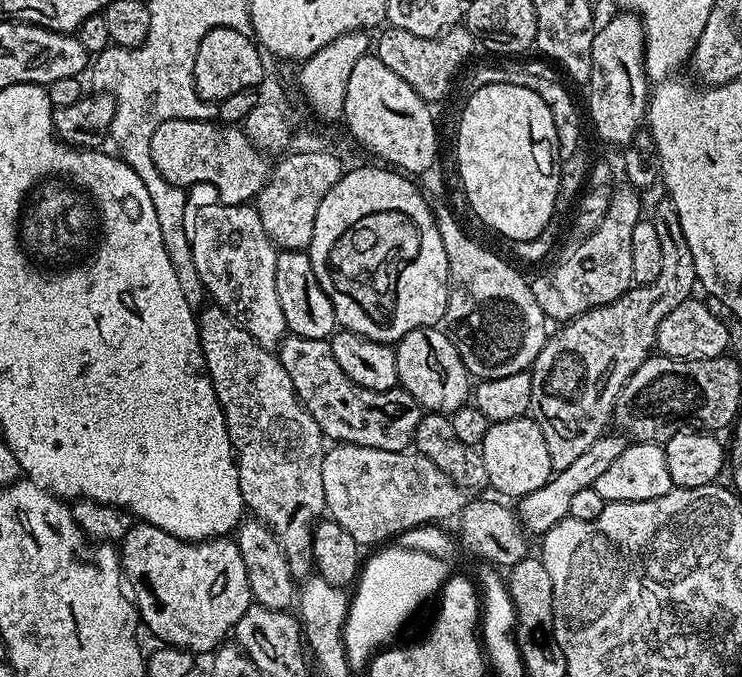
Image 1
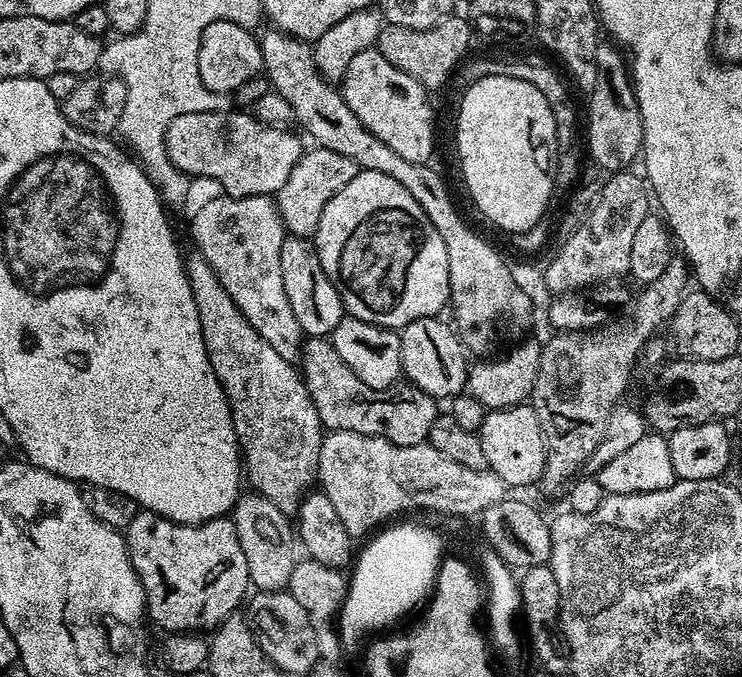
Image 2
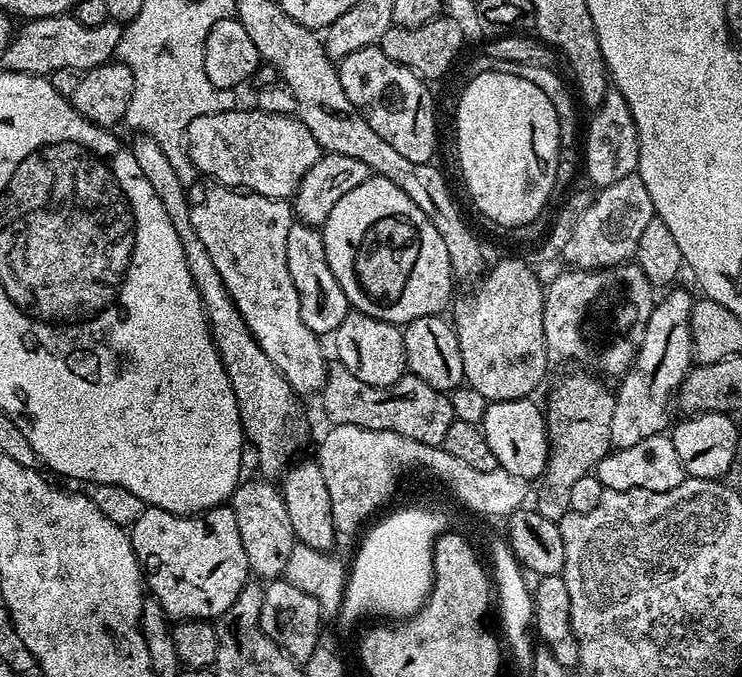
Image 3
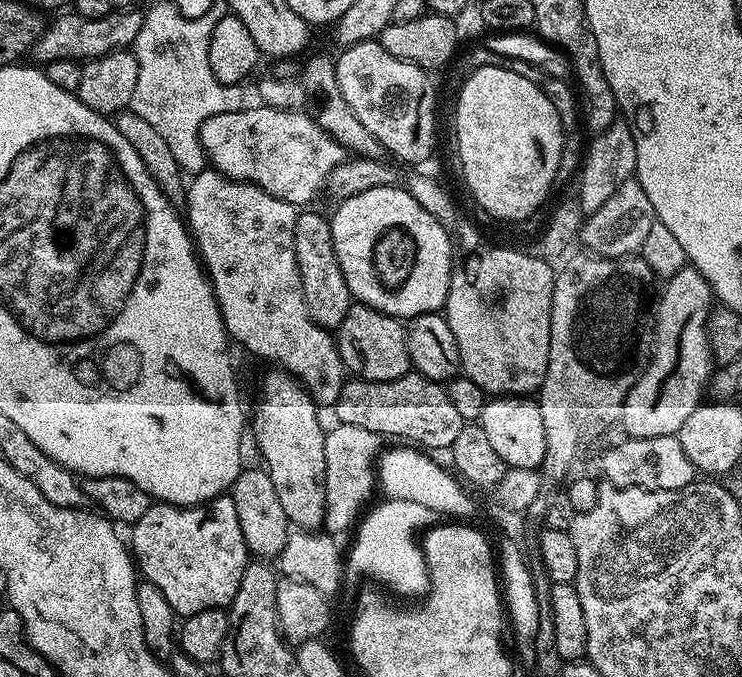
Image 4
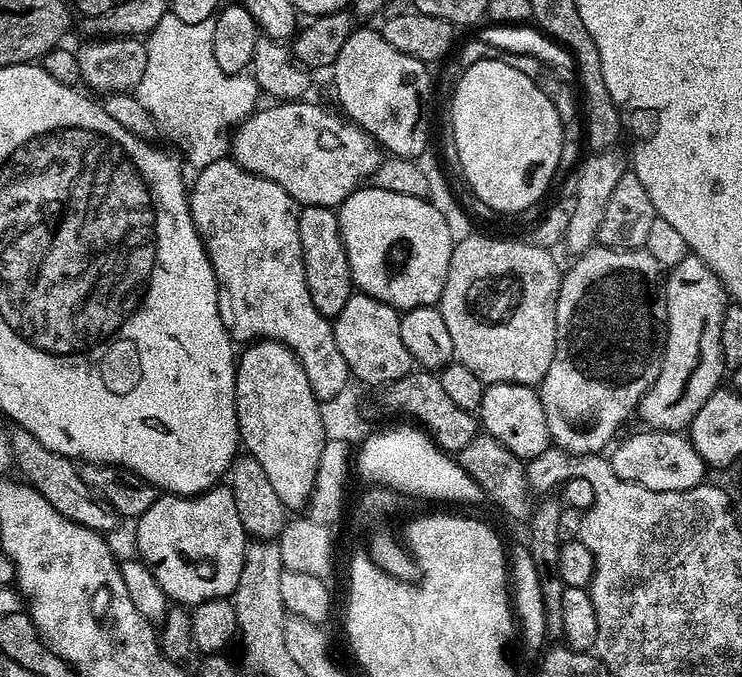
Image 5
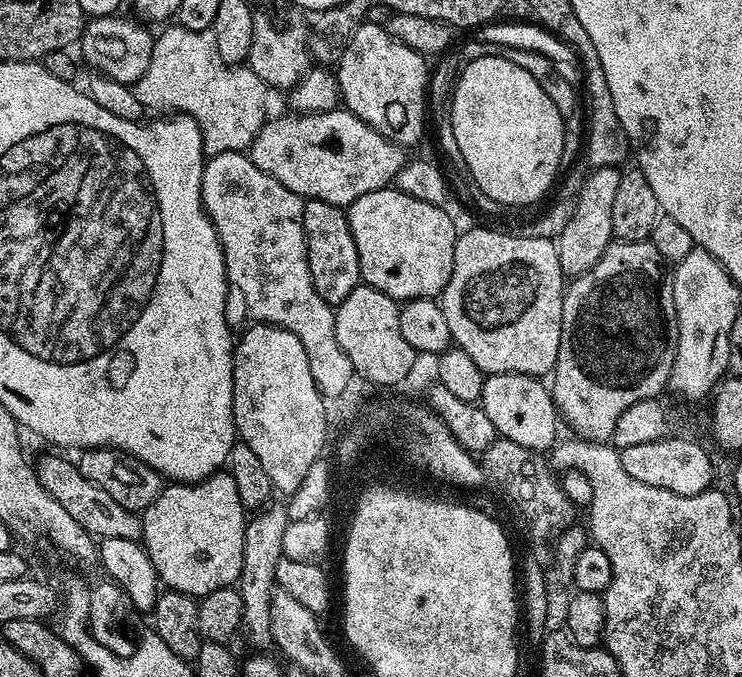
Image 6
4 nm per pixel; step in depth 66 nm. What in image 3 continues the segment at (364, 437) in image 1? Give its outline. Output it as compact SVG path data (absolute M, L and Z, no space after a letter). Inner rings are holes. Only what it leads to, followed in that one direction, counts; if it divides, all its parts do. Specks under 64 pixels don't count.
M336 362L328 369L328 377L322 393L324 412L333 425L349 424L370 431L393 431L416 442L443 445L446 430L450 430L456 419L451 399L445 393L434 390L422 378L406 374L390 388L366 386L366 382L358 382L350 370Z

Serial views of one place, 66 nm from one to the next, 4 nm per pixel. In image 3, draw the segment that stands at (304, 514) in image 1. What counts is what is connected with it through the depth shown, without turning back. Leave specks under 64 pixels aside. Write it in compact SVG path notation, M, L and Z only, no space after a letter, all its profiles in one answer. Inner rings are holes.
M136 134L133 137L133 140L130 141L130 147L134 158L138 162L138 170L142 170L146 182L150 182L150 187L154 189L154 194L158 194L158 202L162 202L162 207L166 209L166 214L170 217L170 223L173 224L174 230L178 233L178 242L182 242L182 254L186 254L186 266L190 266L194 286L202 298L208 327L212 330L212 341L218 350L222 366L230 378L232 389L236 395L238 410L240 411L240 424L244 427L247 443L251 447L252 444L256 447L256 456L260 459L260 468L265 472L261 473L268 478L274 478L272 476L276 475L276 477L279 477L293 463L294 457L292 455L299 450L300 443L304 440L304 424L300 421L301 397L292 389L290 382L286 382L286 378L282 378L282 374L274 366L274 362L270 362L270 358L266 358L262 348L248 333L248 327L238 310L238 306L234 306L234 302L228 296L226 286L222 282L222 274L218 274L218 269L214 267L210 254L206 254L206 246L202 246L202 238L198 238L198 234L194 230L190 199L188 200L187 196L189 193L182 182L178 180L169 158L166 158L166 154L156 140L143 134Z

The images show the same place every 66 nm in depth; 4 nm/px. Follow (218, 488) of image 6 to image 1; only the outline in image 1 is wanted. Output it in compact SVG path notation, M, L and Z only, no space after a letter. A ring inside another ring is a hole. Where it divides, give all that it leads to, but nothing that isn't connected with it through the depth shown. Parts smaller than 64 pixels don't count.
M143 522L133 523L130 534L118 545L120 571L126 581L131 603L140 614L141 625L149 628L165 645L187 649L193 654L211 654L229 639L238 618L246 614L253 604L250 582L242 554L235 539L213 538L211 540L180 540L177 536L158 530L158 526Z

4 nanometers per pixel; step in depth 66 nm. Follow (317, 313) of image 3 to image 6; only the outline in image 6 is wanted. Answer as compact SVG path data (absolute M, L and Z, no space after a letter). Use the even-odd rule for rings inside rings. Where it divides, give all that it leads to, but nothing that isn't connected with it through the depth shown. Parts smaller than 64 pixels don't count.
M305 200L304 237L308 251L310 278L314 278L314 290L318 290L318 298L333 306L346 302L350 290L354 290L362 282L358 246L354 246L354 234L350 230L347 211L339 204Z

